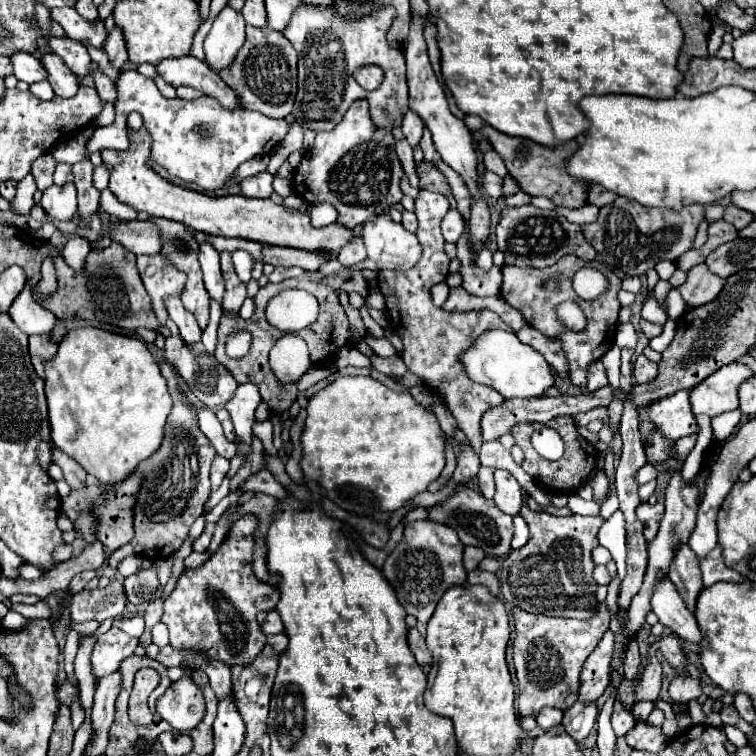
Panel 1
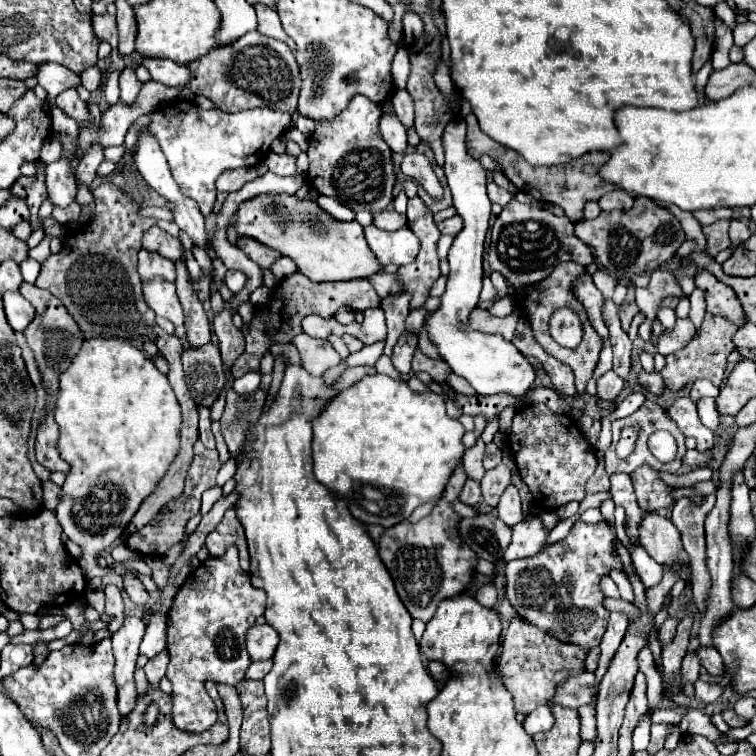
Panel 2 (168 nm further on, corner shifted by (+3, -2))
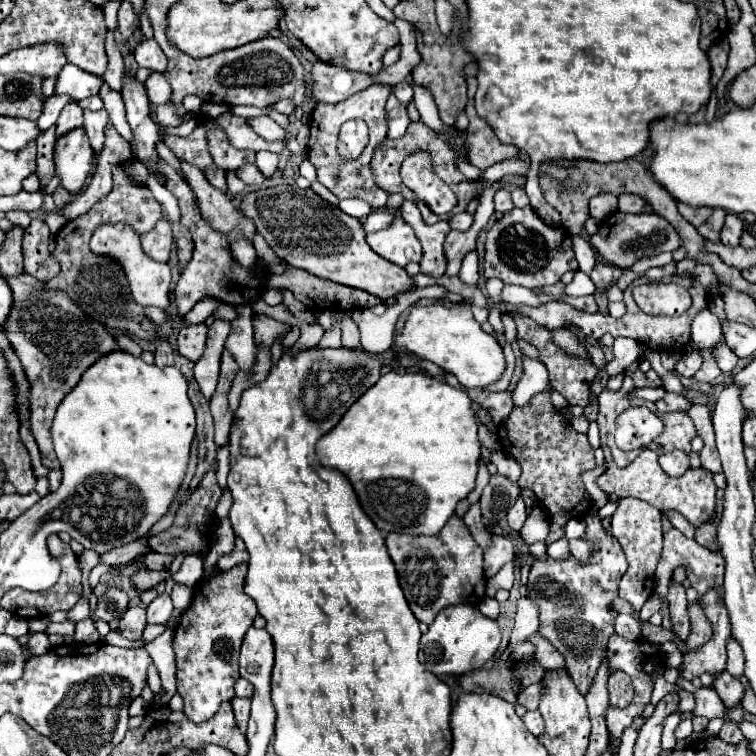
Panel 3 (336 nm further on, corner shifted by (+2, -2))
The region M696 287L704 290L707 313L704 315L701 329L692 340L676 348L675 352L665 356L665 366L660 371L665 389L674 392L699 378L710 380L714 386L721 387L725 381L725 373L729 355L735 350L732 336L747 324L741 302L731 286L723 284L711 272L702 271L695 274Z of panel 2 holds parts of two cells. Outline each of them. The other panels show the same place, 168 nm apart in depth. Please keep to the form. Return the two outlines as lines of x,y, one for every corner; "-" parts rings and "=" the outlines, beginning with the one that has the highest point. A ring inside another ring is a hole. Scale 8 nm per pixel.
702,271
695,274
696,287
704,290
707,313
727,318
737,327
747,324
741,302
731,286
723,284
711,272
=
705,313
701,329
692,340
685,345
676,348
675,352
665,356
665,366
660,371
665,389
674,392
679,391
686,385
695,382
699,378
710,380
714,386
721,387
725,381
725,373
729,355
735,350
732,336
739,330
737,325
727,318
722,318
712,313

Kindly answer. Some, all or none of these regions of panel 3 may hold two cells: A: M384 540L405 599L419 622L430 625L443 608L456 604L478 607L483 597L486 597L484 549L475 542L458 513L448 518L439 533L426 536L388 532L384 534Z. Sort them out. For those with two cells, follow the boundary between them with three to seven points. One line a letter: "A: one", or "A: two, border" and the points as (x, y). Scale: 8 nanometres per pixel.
A: one

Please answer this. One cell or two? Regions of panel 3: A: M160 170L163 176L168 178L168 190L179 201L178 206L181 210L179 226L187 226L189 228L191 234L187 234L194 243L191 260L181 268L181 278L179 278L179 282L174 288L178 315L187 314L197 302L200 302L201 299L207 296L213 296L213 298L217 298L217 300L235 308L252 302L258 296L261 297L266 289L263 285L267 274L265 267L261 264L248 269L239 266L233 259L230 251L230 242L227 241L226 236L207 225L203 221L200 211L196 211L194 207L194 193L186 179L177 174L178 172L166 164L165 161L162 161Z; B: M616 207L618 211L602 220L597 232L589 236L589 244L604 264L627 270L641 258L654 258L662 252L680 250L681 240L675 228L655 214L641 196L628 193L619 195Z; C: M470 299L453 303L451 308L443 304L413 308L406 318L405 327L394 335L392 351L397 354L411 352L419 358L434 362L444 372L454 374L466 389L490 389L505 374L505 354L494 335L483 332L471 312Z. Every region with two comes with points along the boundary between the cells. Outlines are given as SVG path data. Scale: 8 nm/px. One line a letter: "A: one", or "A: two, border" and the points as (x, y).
A: one
B: two, border (618, 211), (633, 213), (651, 211)
C: one

